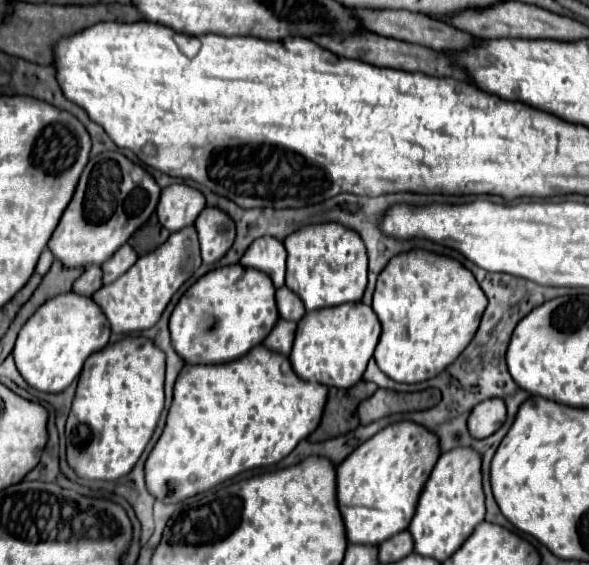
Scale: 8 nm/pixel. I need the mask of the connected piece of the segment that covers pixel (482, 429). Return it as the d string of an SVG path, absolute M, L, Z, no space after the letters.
M488 399L488 401L478 403L472 409L468 417L468 431L474 439L486 439L494 431L498 431L504 419L506 419L504 403L500 399Z

